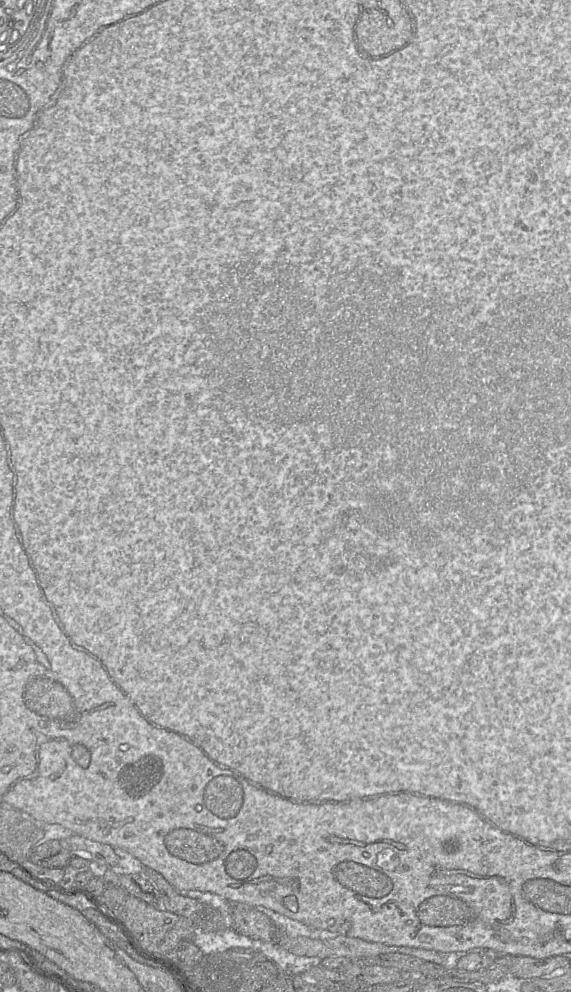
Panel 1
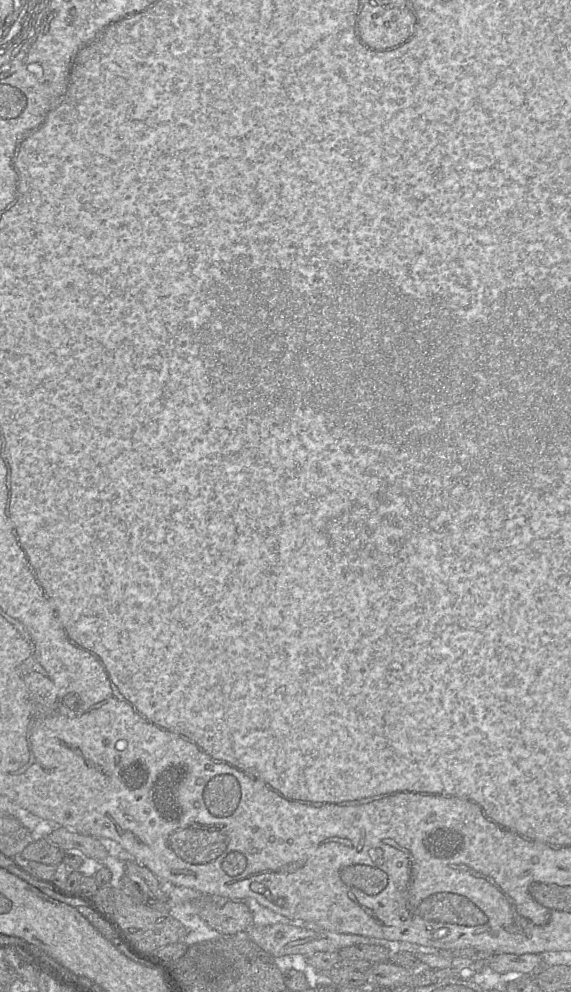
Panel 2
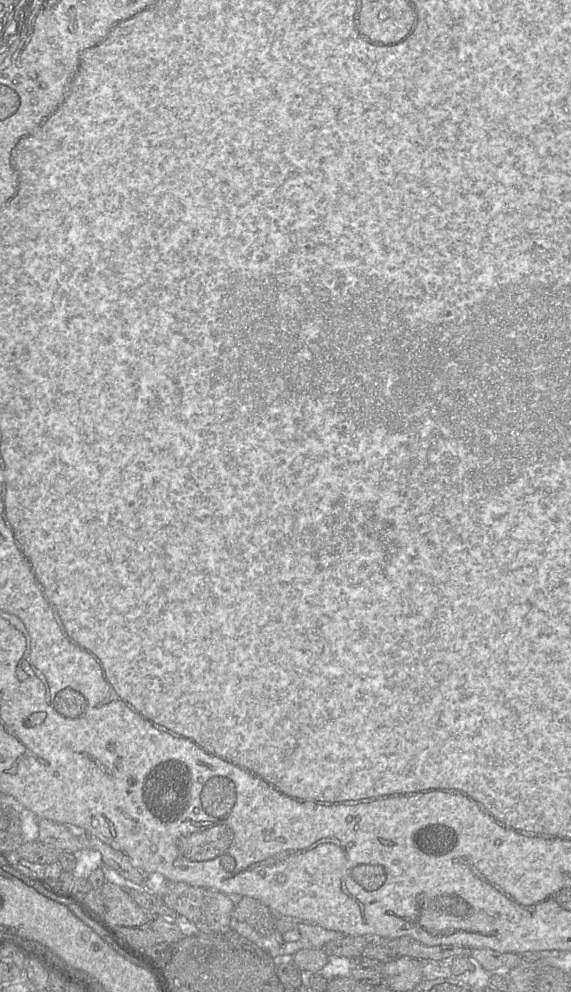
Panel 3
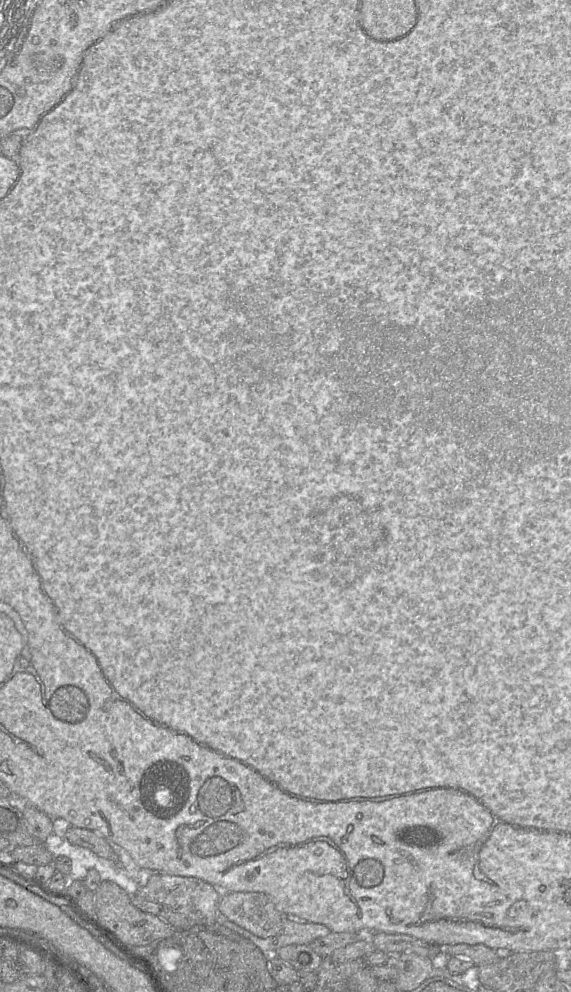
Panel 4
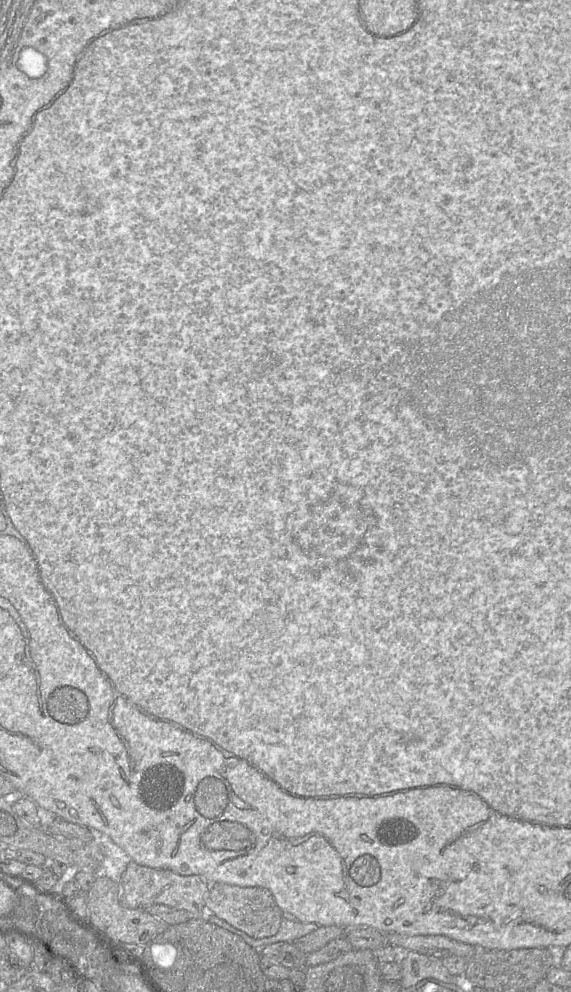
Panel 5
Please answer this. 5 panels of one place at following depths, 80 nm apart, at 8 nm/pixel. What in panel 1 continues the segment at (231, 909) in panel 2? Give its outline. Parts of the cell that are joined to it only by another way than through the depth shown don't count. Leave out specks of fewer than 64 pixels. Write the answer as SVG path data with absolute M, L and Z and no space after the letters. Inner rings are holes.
M245 903L234 904L231 911L233 929L253 940L277 943L277 925L261 909Z

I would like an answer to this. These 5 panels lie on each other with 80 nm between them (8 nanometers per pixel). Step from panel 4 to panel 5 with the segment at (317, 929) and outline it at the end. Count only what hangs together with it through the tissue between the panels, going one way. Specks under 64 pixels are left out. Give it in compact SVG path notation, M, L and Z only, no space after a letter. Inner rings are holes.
M206 912L206 917L208 921L240 936L247 944L258 950L260 955L262 949L267 945L277 942L294 942L296 939L309 934L320 927L315 923L301 922L297 919L286 918L285 914L283 913L283 919L278 932L274 936L257 939L235 928L225 920L218 918L213 913Z

